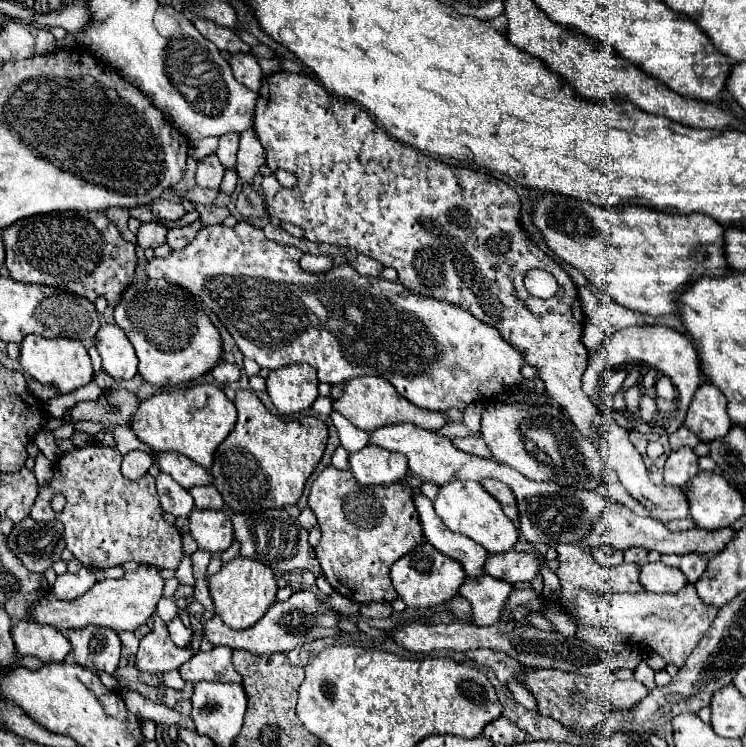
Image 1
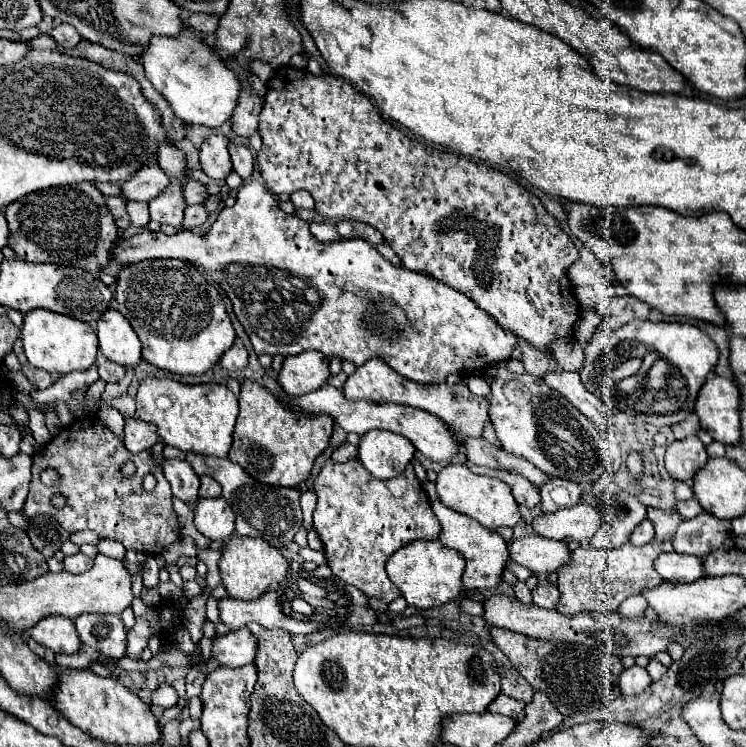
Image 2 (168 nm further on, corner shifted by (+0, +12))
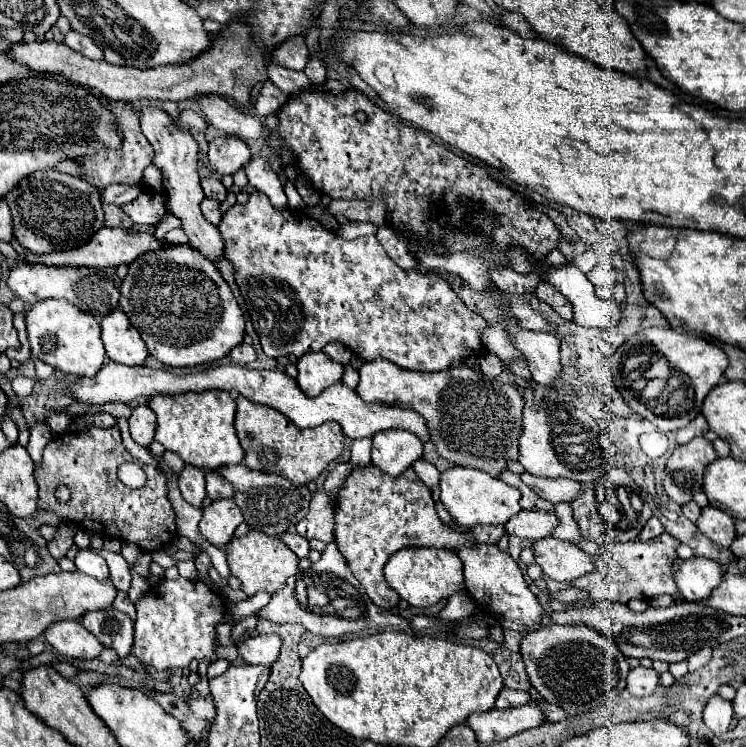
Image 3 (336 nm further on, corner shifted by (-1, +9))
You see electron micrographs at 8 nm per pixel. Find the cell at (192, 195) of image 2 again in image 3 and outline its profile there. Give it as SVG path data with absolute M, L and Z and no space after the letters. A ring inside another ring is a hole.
M217 177L201 179L201 187L203 187L203 191L205 191L205 197L217 199L217 201L223 201L225 195L227 195L227 189L223 187L223 183L221 183Z

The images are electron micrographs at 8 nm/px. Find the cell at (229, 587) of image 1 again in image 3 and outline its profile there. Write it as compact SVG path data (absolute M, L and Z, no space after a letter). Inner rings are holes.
M257 529L249 531L243 537L233 539L227 545L227 561L229 561L231 573L241 579L241 583L243 583L241 589L249 597L259 591L275 593L275 591L283 589L287 579L299 571L299 557L279 537L265 535L263 531L257 531Z

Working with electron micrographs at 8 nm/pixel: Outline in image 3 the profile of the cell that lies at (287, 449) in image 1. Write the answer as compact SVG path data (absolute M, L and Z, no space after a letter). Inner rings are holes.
M239 395L235 403L235 429L241 447L245 449L245 463L255 471L285 475L295 485L307 485L315 481L321 471L341 455L345 447L345 435L337 421L327 421L315 429L299 429L289 423L289 419L285 419L285 415L281 415L279 411L267 405L251 403L243 395Z

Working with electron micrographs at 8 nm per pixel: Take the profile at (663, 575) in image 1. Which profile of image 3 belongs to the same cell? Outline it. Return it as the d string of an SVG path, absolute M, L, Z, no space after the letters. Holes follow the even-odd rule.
M693 557L689 561L677 561L673 569L675 569L675 583L679 587L679 595L685 601L707 599L725 577L725 571L719 563L701 557Z

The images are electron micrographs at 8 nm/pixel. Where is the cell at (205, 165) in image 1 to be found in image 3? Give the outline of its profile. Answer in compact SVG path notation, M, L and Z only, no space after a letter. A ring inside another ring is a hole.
M219 135L209 141L207 157L209 157L209 165L215 173L233 175L251 159L251 149L239 137Z

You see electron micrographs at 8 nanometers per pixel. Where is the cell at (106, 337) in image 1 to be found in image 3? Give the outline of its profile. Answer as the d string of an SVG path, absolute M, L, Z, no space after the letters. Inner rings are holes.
M121 309L105 315L101 321L101 329L105 351L111 361L123 365L143 365L145 357L149 355L147 345Z

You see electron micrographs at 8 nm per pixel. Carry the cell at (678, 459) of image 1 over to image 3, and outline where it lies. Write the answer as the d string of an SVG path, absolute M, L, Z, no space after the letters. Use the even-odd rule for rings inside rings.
M695 437L687 445L677 445L667 461L663 489L679 505L693 499L703 489L703 471L717 459L717 453L705 437Z

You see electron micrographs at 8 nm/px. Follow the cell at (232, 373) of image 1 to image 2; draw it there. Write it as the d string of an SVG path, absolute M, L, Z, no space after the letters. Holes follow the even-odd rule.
M240 346L228 348L220 358L220 366L226 370L242 370L246 364L248 364L248 352L246 348L240 348Z

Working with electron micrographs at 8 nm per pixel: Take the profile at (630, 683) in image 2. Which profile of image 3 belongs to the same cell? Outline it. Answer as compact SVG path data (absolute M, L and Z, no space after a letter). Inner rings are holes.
M635 667L627 675L627 691L635 697L647 697L659 687L659 673L653 667Z

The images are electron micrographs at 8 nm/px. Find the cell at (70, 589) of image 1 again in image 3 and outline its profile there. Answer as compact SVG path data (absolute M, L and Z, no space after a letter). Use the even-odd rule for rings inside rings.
M85 549L85 551L77 553L77 557L75 557L75 565L77 565L79 571L83 571L83 573L87 573L87 575L99 579L99 581L109 579L109 567L107 567L105 559L103 559L97 551L89 551L89 549Z

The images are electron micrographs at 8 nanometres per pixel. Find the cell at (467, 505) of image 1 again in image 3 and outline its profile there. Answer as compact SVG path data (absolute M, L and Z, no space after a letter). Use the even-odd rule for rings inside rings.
M449 467L447 471L441 473L439 487L441 487L441 503L445 505L447 513L465 527L503 525L521 511L519 507L521 495L515 487L471 467Z

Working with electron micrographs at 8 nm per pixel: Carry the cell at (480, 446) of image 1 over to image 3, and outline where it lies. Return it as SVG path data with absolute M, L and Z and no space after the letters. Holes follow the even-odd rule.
M523 473L521 479L523 479L523 483L529 485L531 491L535 491L539 497L543 497L551 503L559 503L559 501L571 503L581 493L581 485L577 481L569 481L569 479L541 479L531 473Z

